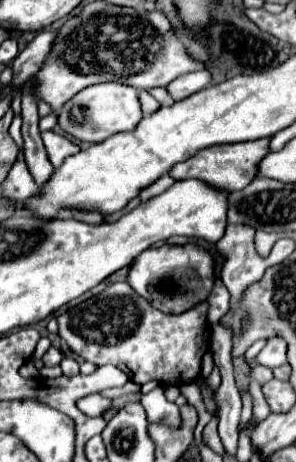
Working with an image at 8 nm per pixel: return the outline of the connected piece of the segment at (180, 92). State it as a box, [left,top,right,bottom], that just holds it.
[167,70,211,100]

